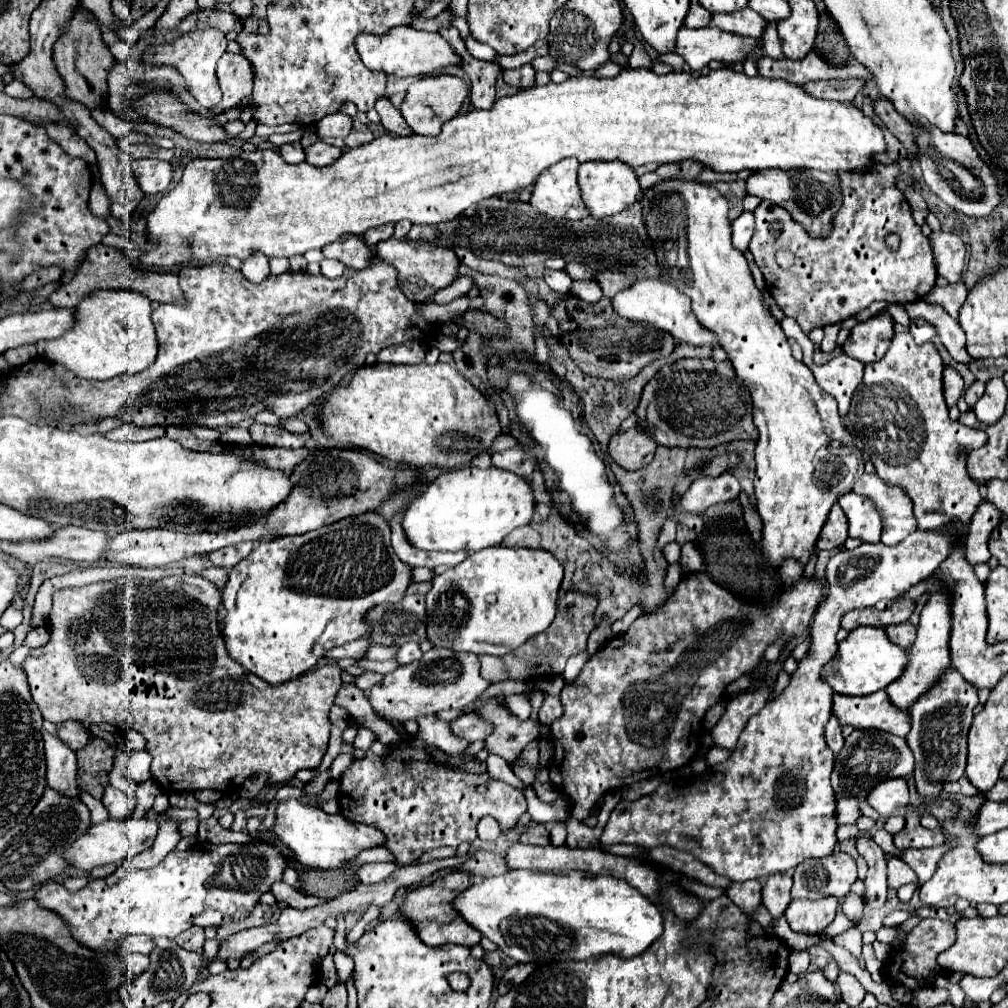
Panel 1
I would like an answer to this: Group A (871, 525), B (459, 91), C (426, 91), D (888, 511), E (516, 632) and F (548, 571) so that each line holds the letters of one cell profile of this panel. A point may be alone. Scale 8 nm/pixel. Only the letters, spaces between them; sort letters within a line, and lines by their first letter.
A
B C
D
E F

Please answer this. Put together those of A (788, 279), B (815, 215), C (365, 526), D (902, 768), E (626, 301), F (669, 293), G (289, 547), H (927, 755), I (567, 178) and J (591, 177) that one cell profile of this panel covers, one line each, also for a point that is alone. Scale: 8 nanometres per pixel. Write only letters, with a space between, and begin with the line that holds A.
A
B
C G
D
E F
H
I
J

